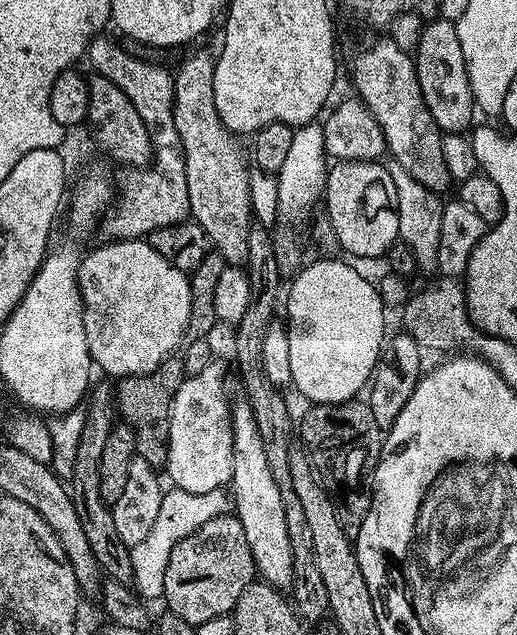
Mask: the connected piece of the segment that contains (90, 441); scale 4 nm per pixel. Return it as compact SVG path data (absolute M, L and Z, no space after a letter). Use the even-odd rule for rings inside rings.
M96 383L90 391L87 404L88 402L89 408L85 410L86 422L81 434L83 444L81 444L79 462L77 462L77 478L75 478L75 494L73 496L74 506L89 543L89 548L91 548L99 567L106 572L110 579L129 584L133 582L131 549L118 537L117 526L114 525L111 509L97 493L97 468L95 468L101 446L105 442L105 436L107 436L109 419L117 418L114 387L110 383L108 385L97 385Z

